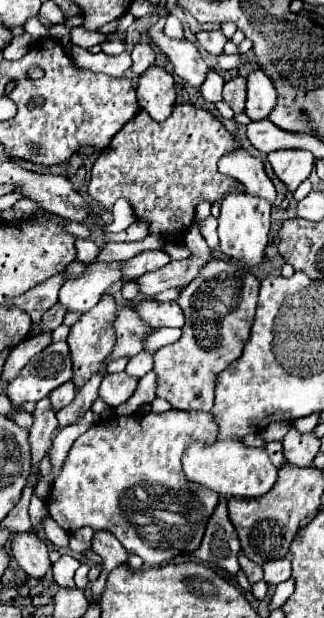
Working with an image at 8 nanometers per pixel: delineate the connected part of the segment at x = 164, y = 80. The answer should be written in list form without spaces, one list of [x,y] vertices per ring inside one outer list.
[[[151,66],[141,78],[137,86],[137,100],[143,110],[149,112],[149,116],[155,122],[167,120],[173,106],[175,106],[175,82],[173,76],[167,74],[159,66]]]

